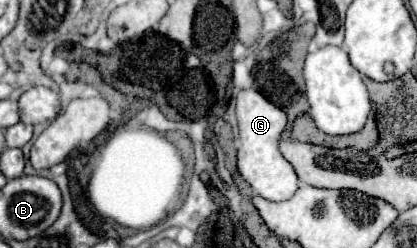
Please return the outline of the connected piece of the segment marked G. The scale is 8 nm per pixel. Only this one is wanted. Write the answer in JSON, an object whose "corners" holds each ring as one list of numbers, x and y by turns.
{"corners":[[245,89,237,95,235,115,239,123,239,149,237,149,239,175,251,185,253,193,261,195,267,201,291,199,299,187,299,179,293,167,289,167,289,161,279,151,279,137,287,125,287,115,279,107,269,103,255,89]]}

